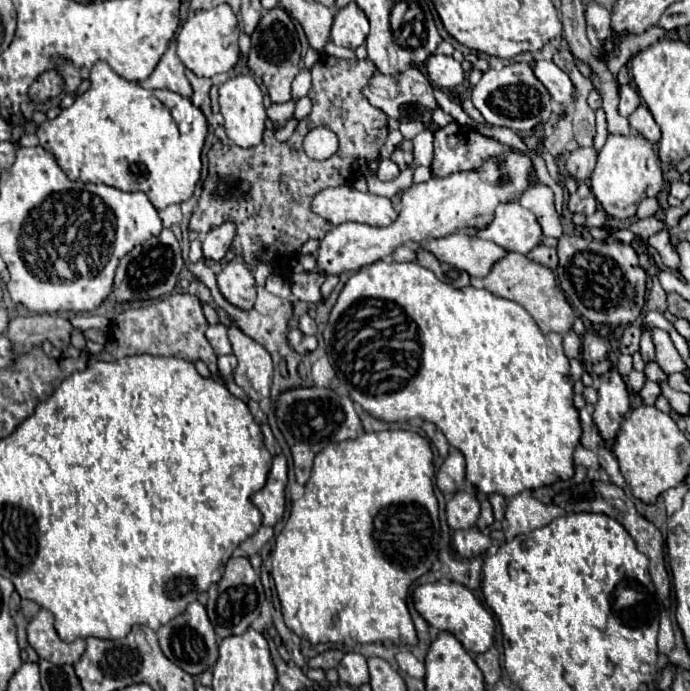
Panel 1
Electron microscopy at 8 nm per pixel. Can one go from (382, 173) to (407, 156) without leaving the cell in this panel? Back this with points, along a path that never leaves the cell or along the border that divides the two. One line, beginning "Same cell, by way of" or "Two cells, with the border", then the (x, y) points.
Two cells, with the border (390, 158), (399, 166), (400, 171)

